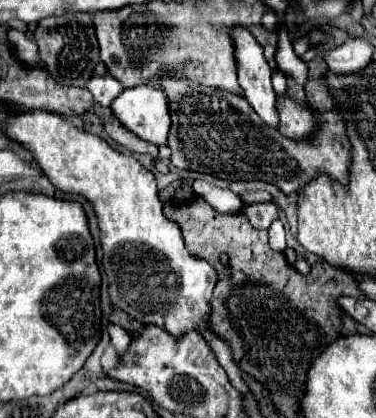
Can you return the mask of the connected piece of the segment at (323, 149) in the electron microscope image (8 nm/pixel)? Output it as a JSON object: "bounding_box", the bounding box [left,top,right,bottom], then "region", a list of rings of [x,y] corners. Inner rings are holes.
{"bounding_box":[158,76,352,194],"region":[[[162,76],[158,88],[168,96],[172,120],[168,134],[168,148],[172,150],[170,162],[180,170],[204,172],[224,180],[262,180],[278,186],[284,194],[302,190],[320,170],[338,182],[348,182],[348,166],[352,160],[350,144],[342,118],[334,112],[332,98],[322,78],[312,80],[312,84],[304,88],[306,102],[316,114],[314,118],[320,130],[314,142],[290,142],[290,138],[282,138],[282,134],[266,126],[258,114],[254,114],[254,108],[238,94],[176,80],[172,76]]]}

